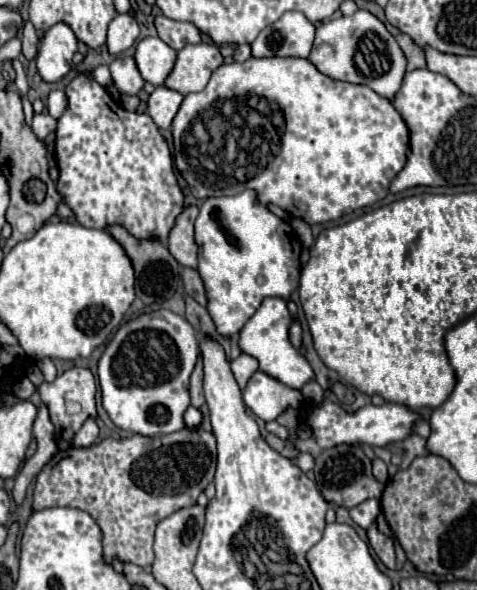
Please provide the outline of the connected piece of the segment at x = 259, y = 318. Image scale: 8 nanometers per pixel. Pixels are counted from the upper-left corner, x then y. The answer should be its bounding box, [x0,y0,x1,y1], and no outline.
[240,297,314,389]

